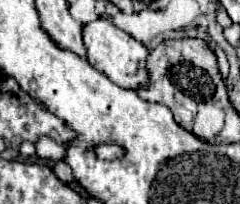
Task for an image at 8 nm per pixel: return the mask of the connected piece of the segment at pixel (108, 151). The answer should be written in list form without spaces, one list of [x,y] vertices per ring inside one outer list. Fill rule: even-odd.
[[[116,143],[94,145],[92,151],[94,151],[96,157],[100,157],[100,159],[118,159],[118,157],[124,157],[124,147],[122,147],[122,145],[116,145]]]

